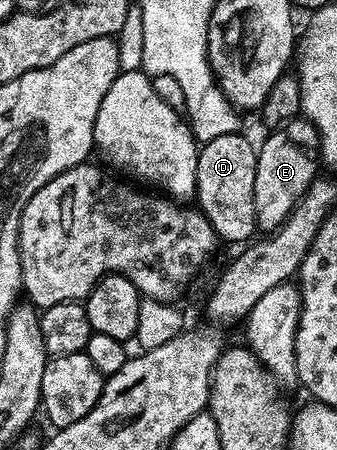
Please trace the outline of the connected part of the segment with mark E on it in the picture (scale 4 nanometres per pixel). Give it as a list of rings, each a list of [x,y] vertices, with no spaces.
[[[296,118],[283,124],[281,127],[266,133],[267,141],[258,145],[257,151],[257,179],[253,181],[253,210],[257,210],[256,229],[260,233],[270,234],[276,232],[287,221],[293,206],[309,190],[309,186],[321,172],[321,157],[319,155],[319,135],[317,130],[306,118]]]

